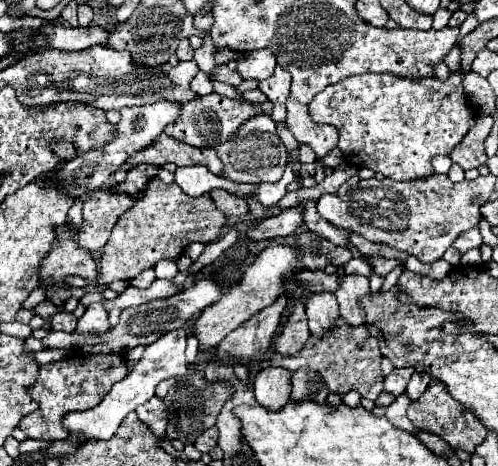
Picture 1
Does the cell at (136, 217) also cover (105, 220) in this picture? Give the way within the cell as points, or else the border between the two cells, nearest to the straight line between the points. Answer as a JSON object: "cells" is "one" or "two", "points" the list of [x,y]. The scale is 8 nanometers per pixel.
{"cells":"two","points":[[98,254],[109,241],[117,220],[126,211],[129,211],[129,208],[135,205],[136,198]]}

